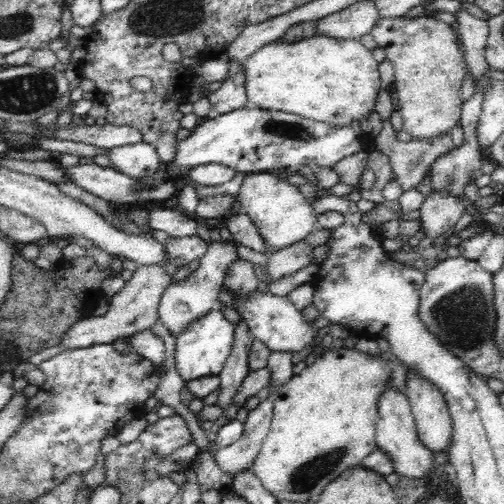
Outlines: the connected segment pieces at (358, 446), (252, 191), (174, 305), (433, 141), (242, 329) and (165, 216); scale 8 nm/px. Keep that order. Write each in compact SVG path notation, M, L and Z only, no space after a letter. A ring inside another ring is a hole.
M331 348L310 366L294 375L276 389L270 430L249 468L263 487L280 502L302 502L319 499L324 487L347 468L360 465L376 447L378 405L380 393L390 383L388 355L367 355L356 349Z
M268 171L250 173L246 176L242 180L237 201L239 208L254 221L256 229L260 231L260 237L264 238L264 243L268 247L267 255L304 240L312 230L318 228L318 214L299 188Z
M222 239L213 241L206 254L194 264L194 272L191 275L182 282L172 283L162 292L158 308L159 319L172 336L180 335L193 322L192 320L220 306L218 292L223 286L224 276L228 266L238 260L234 243L237 242L233 239L230 242Z
M383 120L383 124L384 127L380 130L380 134L374 136L375 148L390 157L393 170L391 180L396 181L403 192L413 190L417 187L424 180L430 164L442 157L445 152L450 152L455 147L450 136L451 132L440 134L436 138L430 138L430 140L404 142L398 140L395 135L396 132L388 120Z
M241 318L240 322L236 324L233 349L219 374L221 391L216 405L222 407L222 409L232 405L233 396L239 391L246 374L250 372L249 356L254 340L252 332Z
M165 208L151 210L148 226L151 232L162 230L170 237L198 236L196 219L176 210Z

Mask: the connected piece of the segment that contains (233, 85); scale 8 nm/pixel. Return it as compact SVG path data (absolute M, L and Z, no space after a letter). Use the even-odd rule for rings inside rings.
M244 64L240 65L237 74L231 74L218 88L207 97L210 102L210 116L227 114L232 110L239 110L248 104L248 94L244 77Z

